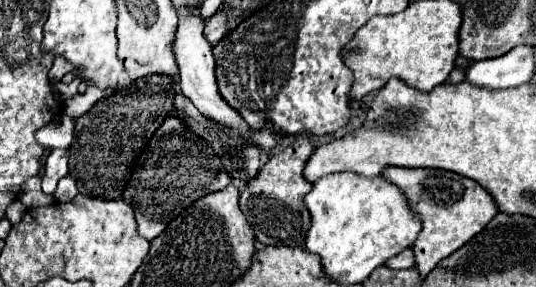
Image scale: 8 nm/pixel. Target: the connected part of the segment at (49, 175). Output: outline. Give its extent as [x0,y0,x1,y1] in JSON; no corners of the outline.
[42,149,68,195]

